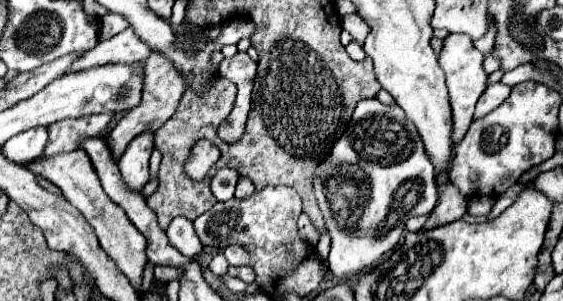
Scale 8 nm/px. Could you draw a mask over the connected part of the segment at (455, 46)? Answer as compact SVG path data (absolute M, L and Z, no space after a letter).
M448 35L444 39L444 47L438 55L438 61L440 61L442 71L446 73L446 85L450 91L450 105L452 105L452 119L454 119L454 137L452 139L454 139L454 145L458 145L458 141L464 137L464 133L468 131L468 127L472 123L474 107L488 83L488 73L482 67L484 55L472 45L472 39L468 35Z

